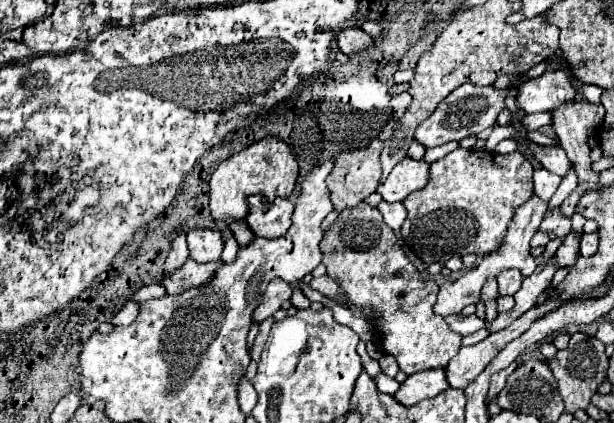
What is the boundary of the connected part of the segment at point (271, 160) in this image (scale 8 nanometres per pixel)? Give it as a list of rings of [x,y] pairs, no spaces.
[[[264,138],[242,150],[240,154],[224,160],[210,178],[210,210],[212,220],[244,220],[248,216],[248,196],[262,194],[268,200],[278,196],[288,198],[298,180],[298,164],[286,142],[278,138]]]

